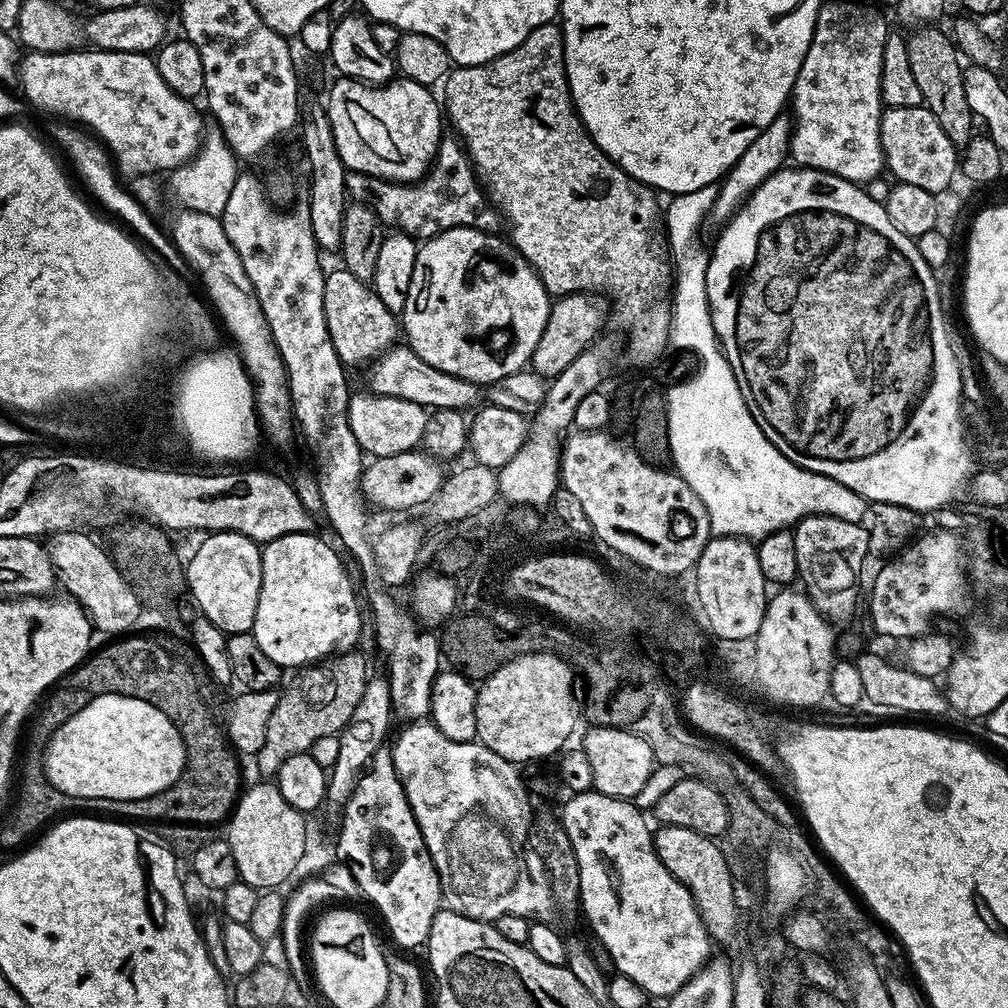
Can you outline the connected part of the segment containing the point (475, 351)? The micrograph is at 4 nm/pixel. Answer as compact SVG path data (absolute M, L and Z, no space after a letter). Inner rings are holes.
M451 228L434 238L423 241L416 250L414 278L410 278L410 290L406 294L406 306L402 313L404 332L408 335L407 347L413 348L418 354L418 358L422 358L422 362L430 362L430 366L434 366L446 374L466 378L481 386L492 385L498 378L506 378L506 374L521 371L531 361L534 346L538 346L538 338L542 338L542 330L546 330L550 307L550 293L545 290L536 271L524 261L523 256L512 247L507 239L499 240L500 238L499 235L491 232L479 232L473 228Z

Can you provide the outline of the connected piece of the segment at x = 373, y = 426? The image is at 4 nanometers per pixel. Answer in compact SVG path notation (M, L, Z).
M362 392L349 397L347 420L362 452L374 458L388 457L413 451L423 443L428 412L423 405L405 399Z

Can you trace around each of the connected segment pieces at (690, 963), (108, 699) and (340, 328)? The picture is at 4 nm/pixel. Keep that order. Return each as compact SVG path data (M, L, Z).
M595 790L577 792L567 798L562 827L578 858L579 907L582 912L584 908L584 916L593 934L608 951L617 973L632 979L649 997L674 995L695 972L704 967L710 956L708 951L714 948L714 941L708 935L690 890L682 886L682 882L678 882L666 866L662 866L656 847L652 845L653 829L648 829L645 813L632 800L619 800Z
M102 694L94 698L74 718L70 718L48 739L42 757L48 781L62 794L73 796L77 802L86 798L111 800L141 800L166 790L184 772L188 763L188 746L178 726L158 706L118 694Z
M343 266L337 267L337 272L329 271L324 277L324 313L326 314L326 326L330 330L330 338L336 346L336 353L341 364L351 366L351 364L367 365L385 352L385 345L372 344L380 336L380 331L384 328L386 313L380 305L380 299L365 281L354 278Z

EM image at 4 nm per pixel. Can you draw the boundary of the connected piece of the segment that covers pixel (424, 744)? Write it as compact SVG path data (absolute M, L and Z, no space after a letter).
M412 722L400 732L400 737L396 740L396 745L390 748L392 761L396 767L398 778L404 787L406 798L410 802L410 810L420 827L420 833L424 839L426 850L437 868L440 865L440 848L442 848L442 838L444 830L462 814L464 808L470 808L478 802L502 802L502 796L508 794L508 798L514 798L514 792L518 796L530 796L525 781L520 780L517 765L510 763L506 758L494 754L485 744L473 741L455 741L446 738L440 729L436 728L432 722Z

